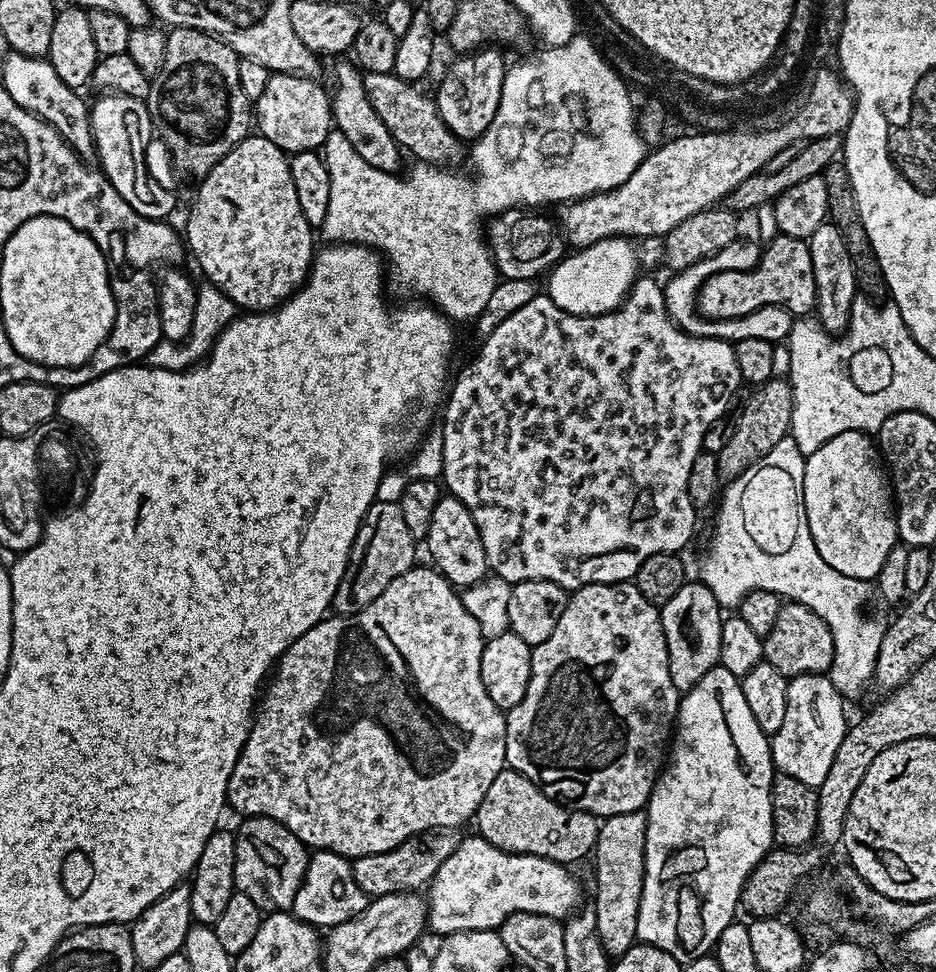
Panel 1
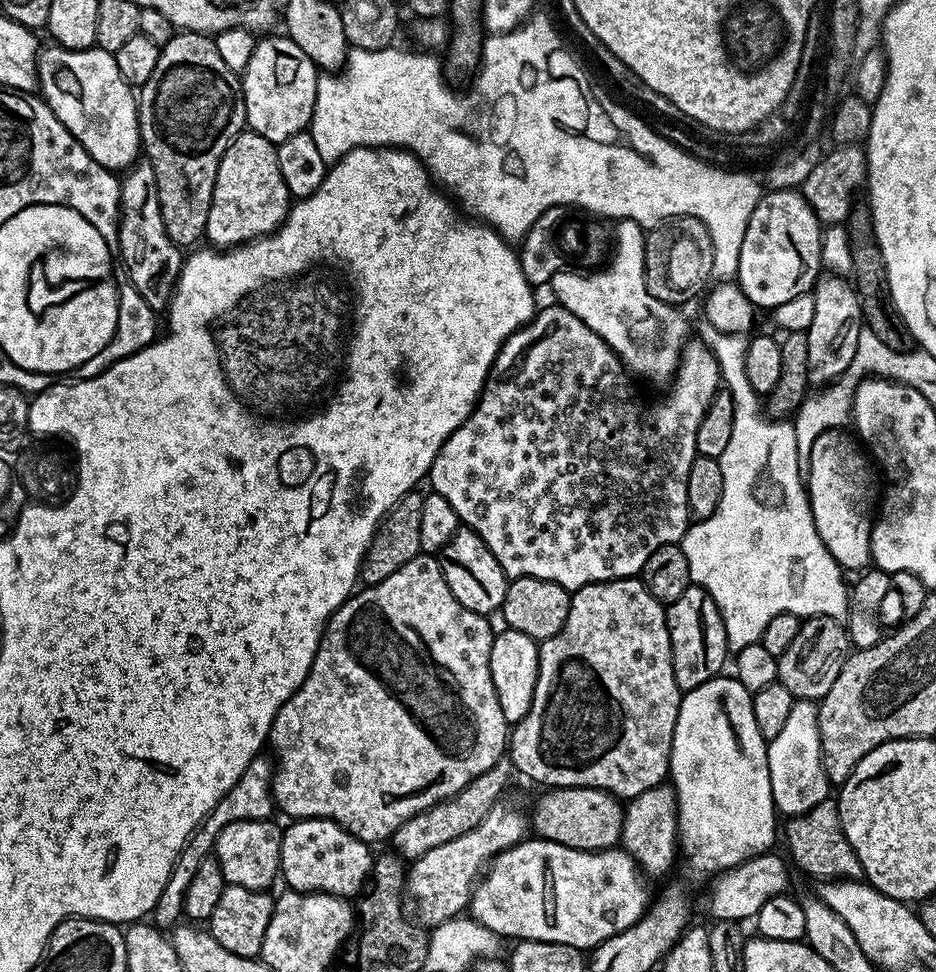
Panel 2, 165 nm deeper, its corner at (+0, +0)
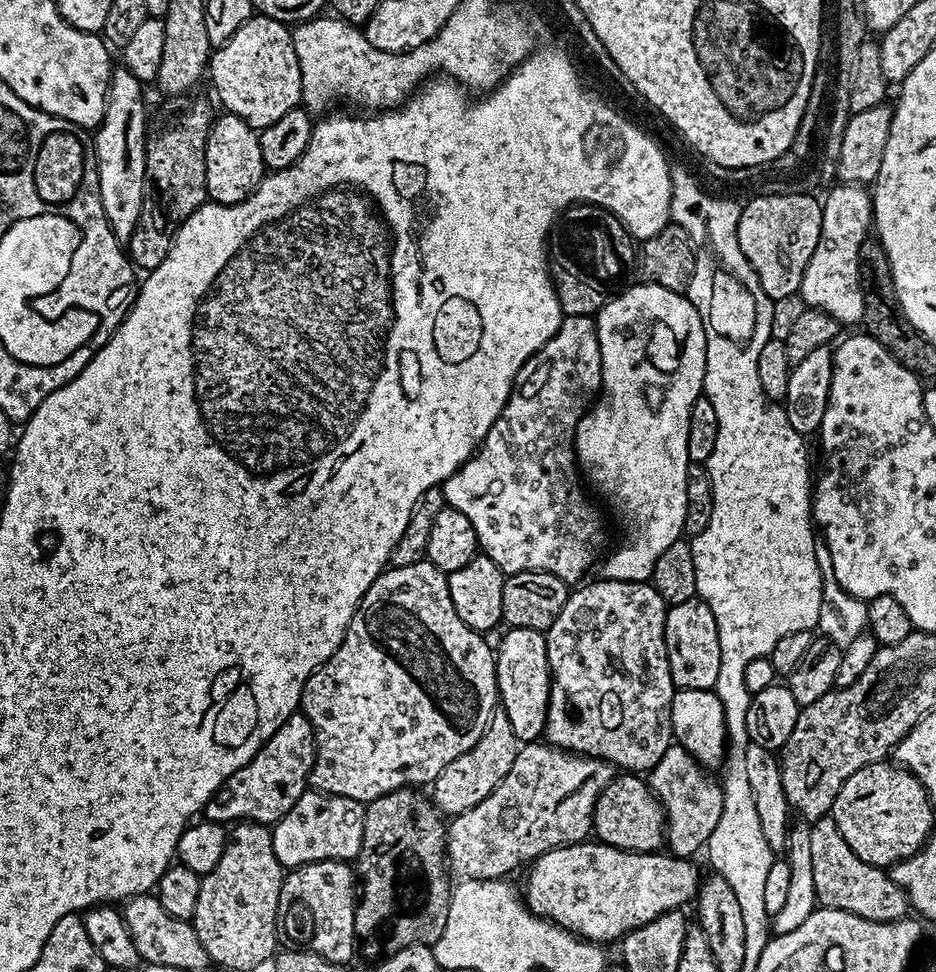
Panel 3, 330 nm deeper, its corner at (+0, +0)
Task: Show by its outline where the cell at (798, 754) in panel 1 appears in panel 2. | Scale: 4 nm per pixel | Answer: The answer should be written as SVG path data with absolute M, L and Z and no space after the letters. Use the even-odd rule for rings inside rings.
M810 700L793 703L778 738L768 741L768 765L770 766L770 786L781 817L791 818L814 810L818 802L829 799L830 781L824 772L824 755L820 746L817 705Z

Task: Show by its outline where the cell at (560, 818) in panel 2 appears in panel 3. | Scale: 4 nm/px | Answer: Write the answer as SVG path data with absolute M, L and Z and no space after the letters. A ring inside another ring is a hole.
M618 774L606 786L592 815L594 836L599 843L609 844L627 852L654 852L666 844L664 809L640 774Z

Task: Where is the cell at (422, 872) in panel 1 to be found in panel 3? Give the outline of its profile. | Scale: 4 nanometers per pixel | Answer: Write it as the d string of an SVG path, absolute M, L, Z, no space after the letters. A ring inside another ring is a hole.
M502 710L493 712L482 738L478 738L475 746L466 750L466 754L454 758L454 762L450 762L450 766L438 774L431 789L433 792L430 792L432 803L448 818L478 806L478 802L482 802L482 798L490 795L503 782L506 774L510 774L510 766L514 766L514 758L521 747L521 741L517 740L510 726L510 718Z

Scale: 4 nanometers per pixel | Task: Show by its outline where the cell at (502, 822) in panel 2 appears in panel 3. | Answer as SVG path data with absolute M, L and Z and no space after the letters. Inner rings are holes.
M528 742L521 747L520 753L514 758L514 766L510 766L510 774L506 774L503 782L495 788L486 798L482 798L482 802L478 802L478 806L474 806L470 810L466 810L462 814L451 817L450 823L447 825L448 830L448 851L446 853L446 863L453 873L457 872L457 877L466 880L499 880L507 877L507 872L512 872L515 868L523 869L525 866L531 865L533 860L538 859L542 854L546 854L550 850L560 848L564 844L583 844L593 835L594 825L592 823L592 815L596 813L596 803L598 798L606 786L611 783L614 777L613 765L606 763L604 760L596 760L593 756L581 756L574 752L566 752L562 748L553 748L544 742Z

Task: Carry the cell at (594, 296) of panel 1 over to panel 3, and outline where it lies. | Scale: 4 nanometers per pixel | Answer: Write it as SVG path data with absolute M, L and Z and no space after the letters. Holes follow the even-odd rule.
M639 282L633 288L620 292L616 297L605 299L603 308L596 313L596 337L600 343L600 386L598 399L585 412L584 417L576 423L576 463L583 479L588 480L596 487L600 496L608 499L610 507L616 511L616 520L624 531L624 537L620 545L612 553L605 555L602 560L604 564L603 579L617 580L618 582L634 582L642 584L652 579L654 562L671 546L676 540L681 539L684 523L686 522L686 474L688 473L688 451L686 450L686 434L690 430L690 410L694 402L704 391L704 371L706 370L706 330L698 310L692 305L687 295L671 292L657 284Z

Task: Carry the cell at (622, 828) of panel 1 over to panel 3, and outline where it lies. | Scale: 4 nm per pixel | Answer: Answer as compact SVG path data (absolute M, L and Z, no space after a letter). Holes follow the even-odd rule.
M673 742L658 758L646 779L664 809L666 821L666 848L673 856L695 857L695 852L707 845L714 826L722 818L724 789L719 779L711 780L709 773L685 750L681 744Z

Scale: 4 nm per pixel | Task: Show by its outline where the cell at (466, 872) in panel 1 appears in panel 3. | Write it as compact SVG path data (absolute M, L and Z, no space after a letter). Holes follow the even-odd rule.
M585 842L564 844L533 860L527 869L528 877L522 884L522 899L535 916L550 920L560 928L572 932L582 940L605 942L628 935L643 924L673 910L683 909L688 899L697 895L702 875L691 859L665 854L663 851L627 852L609 844Z

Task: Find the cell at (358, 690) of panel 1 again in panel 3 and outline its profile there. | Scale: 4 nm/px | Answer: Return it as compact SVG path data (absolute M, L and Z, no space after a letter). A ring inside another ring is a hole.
M427 558L410 566L389 566L378 578L374 578L370 590L366 590L366 594L360 599L360 605L350 618L338 650L334 650L332 657L321 668L317 668L314 675L304 683L299 711L310 722L316 735L316 761L308 775L308 783L315 791L342 798L354 798L361 802L377 800L399 788L431 785L438 778L438 774L442 774L442 770L446 770L446 766L454 762L454 758L466 754L466 750L470 750L478 742L478 738L482 738L497 708L495 655L486 646L483 635L466 626L462 618L458 618L458 610L454 610L454 598L450 598L447 575L439 572Z

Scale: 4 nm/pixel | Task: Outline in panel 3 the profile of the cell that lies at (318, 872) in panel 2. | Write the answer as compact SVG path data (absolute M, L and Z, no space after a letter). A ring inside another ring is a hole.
M305 790L291 810L276 824L271 825L274 854L278 862L286 870L291 870L323 860L355 861L362 846L365 811L365 805L354 798Z

